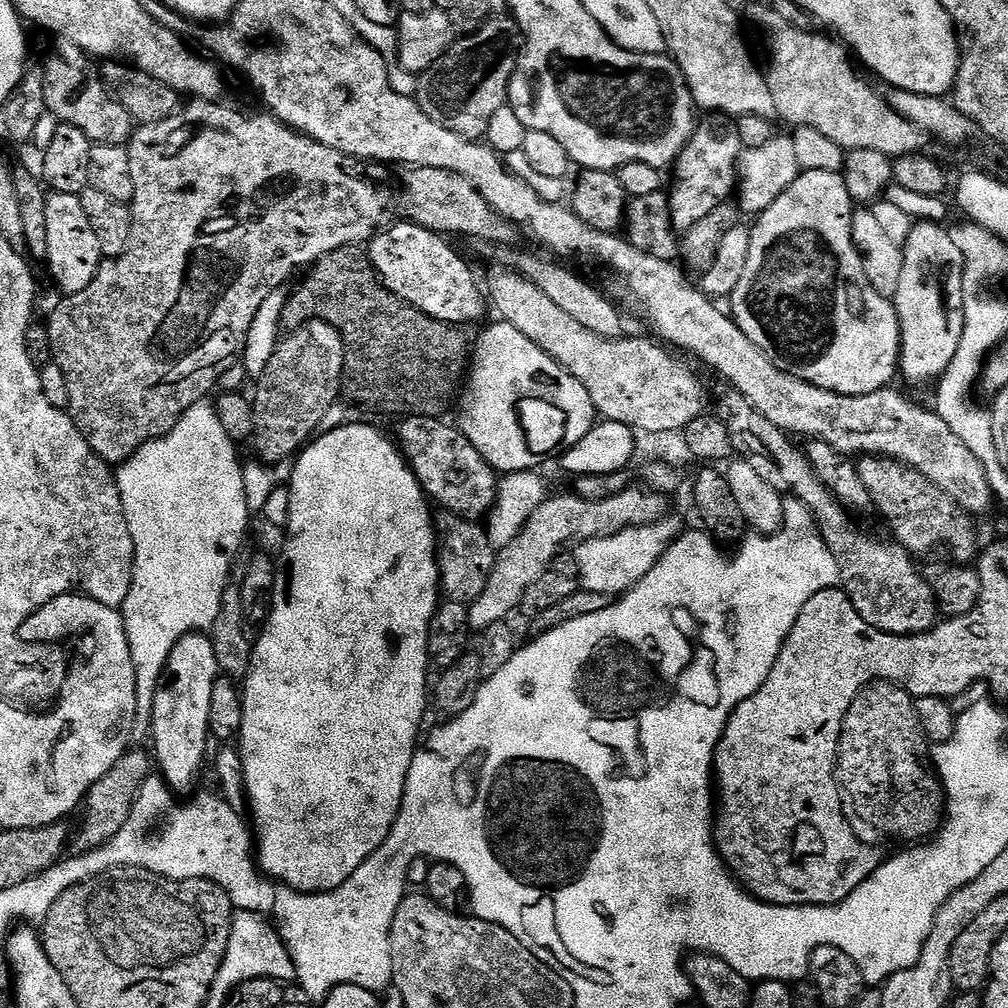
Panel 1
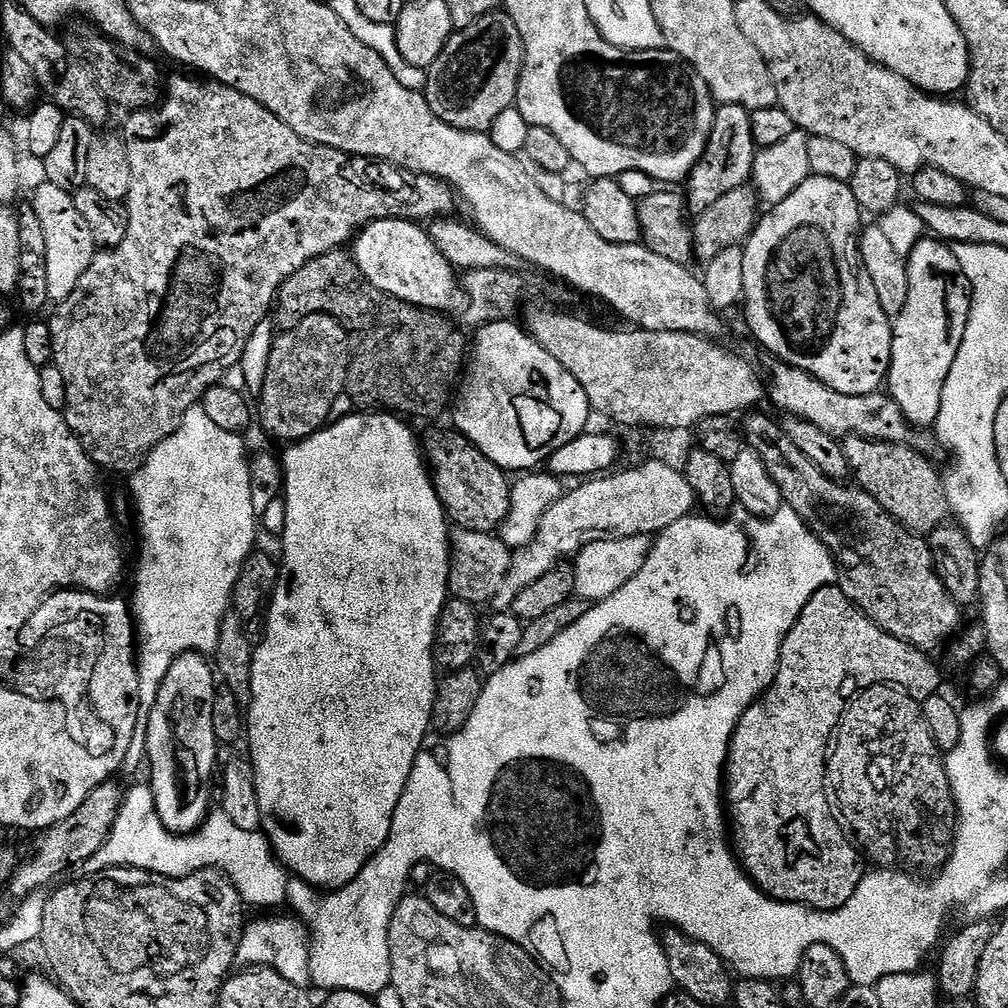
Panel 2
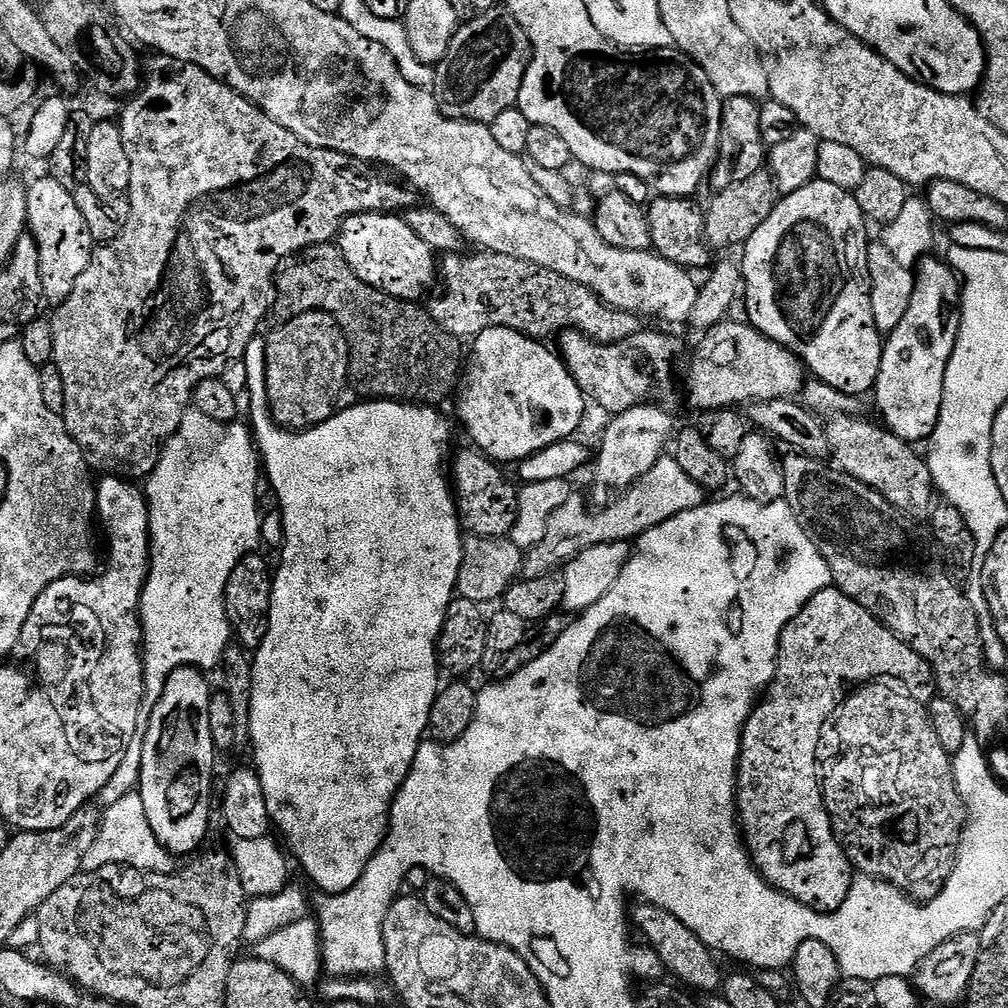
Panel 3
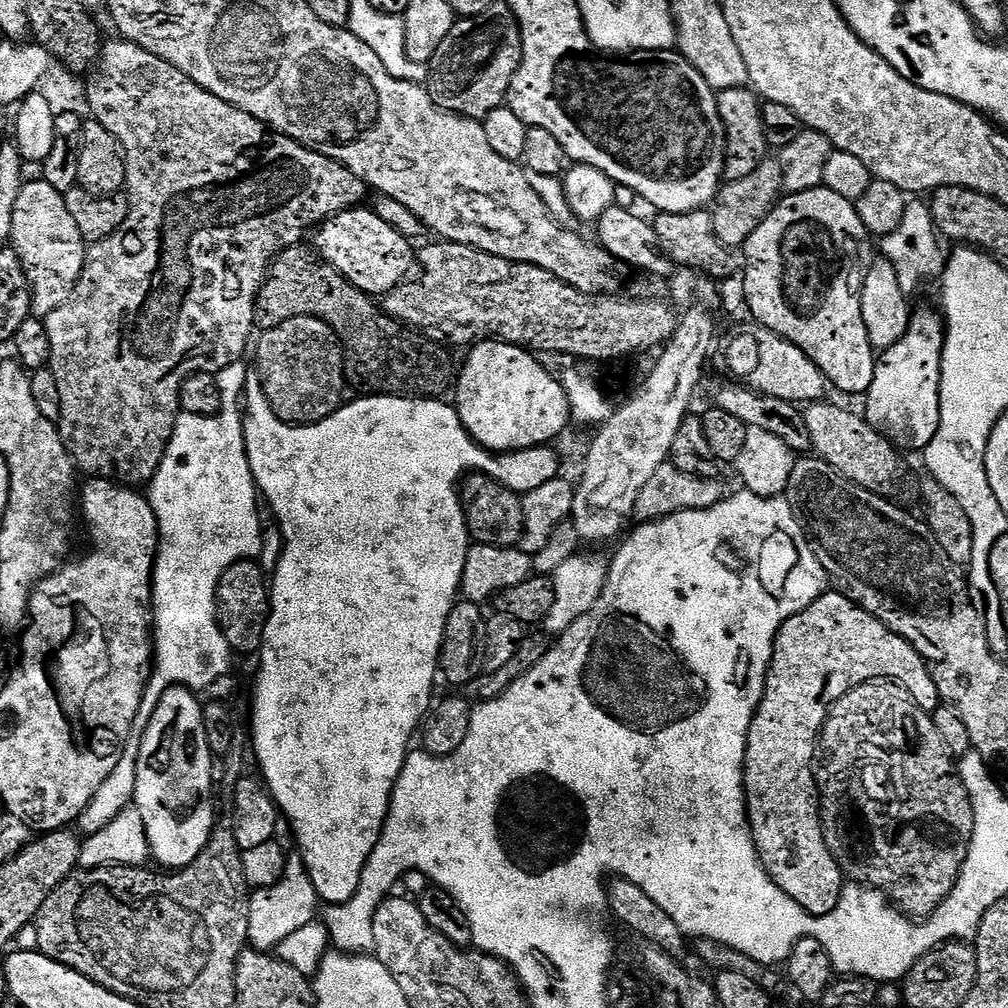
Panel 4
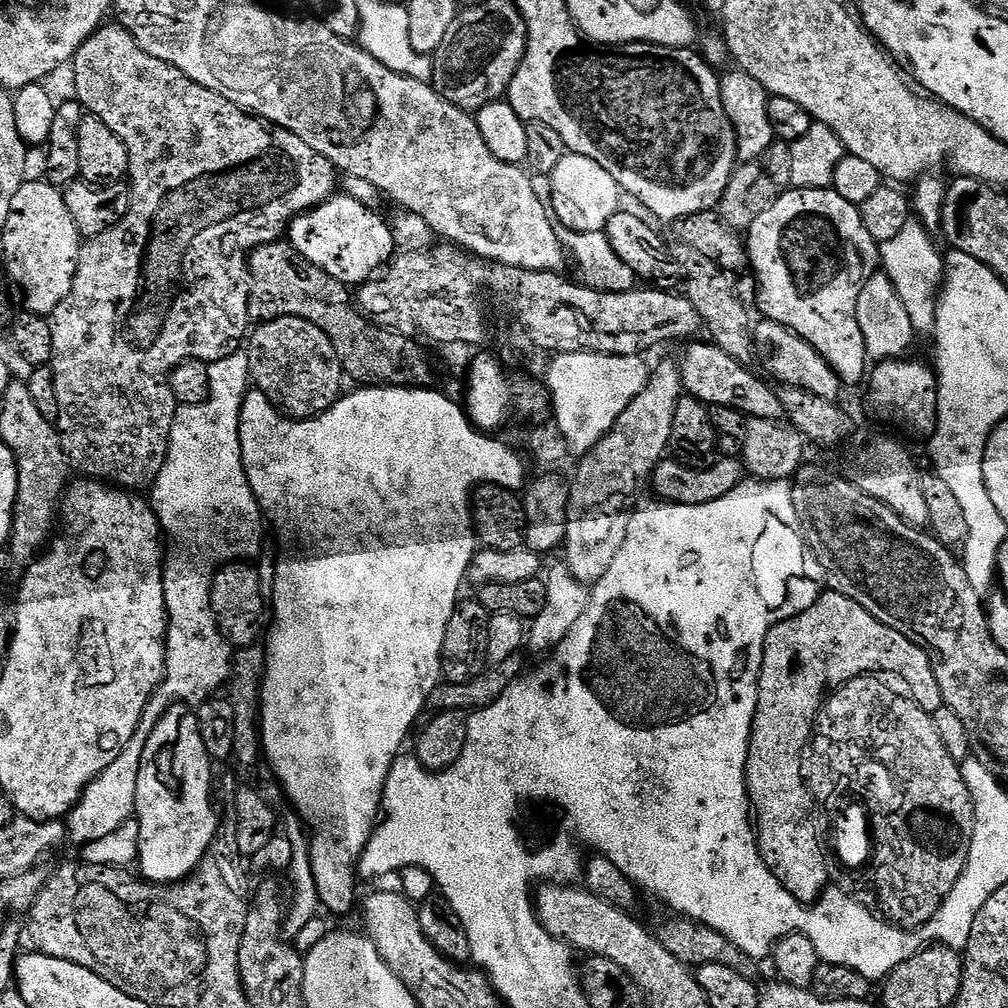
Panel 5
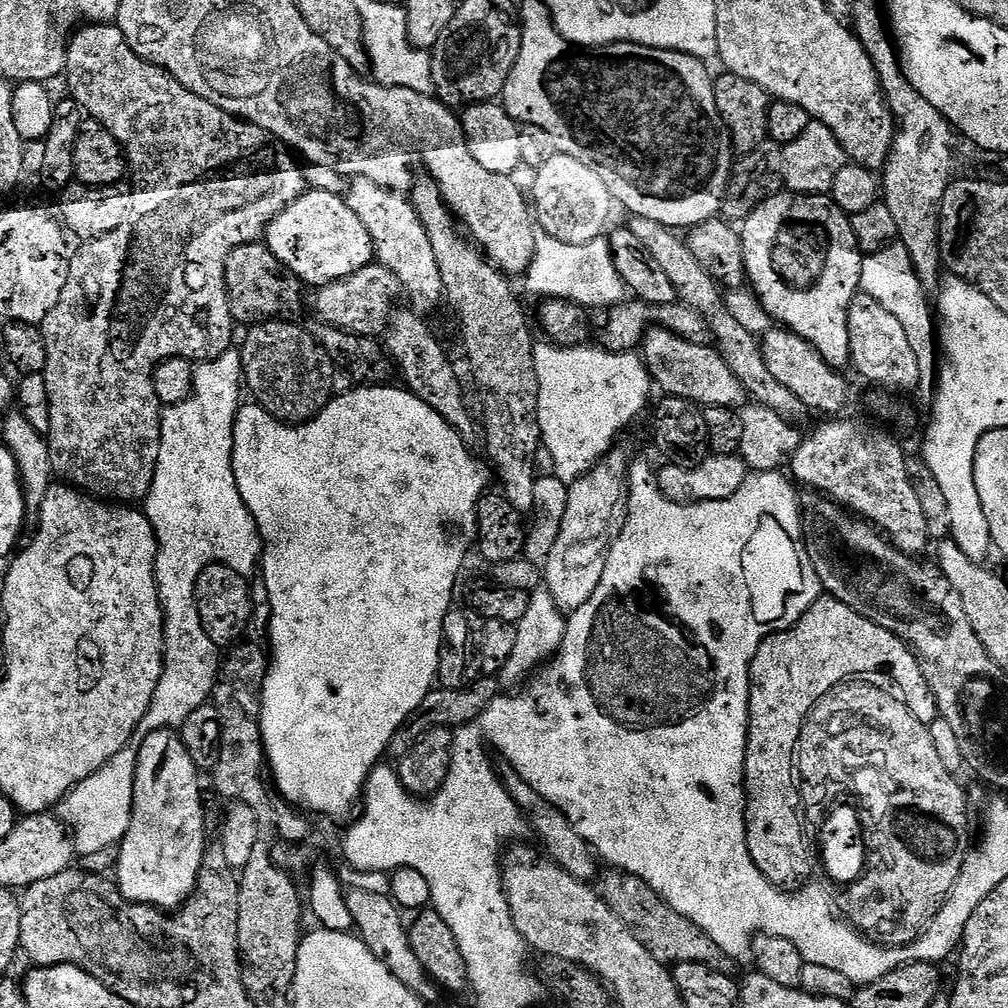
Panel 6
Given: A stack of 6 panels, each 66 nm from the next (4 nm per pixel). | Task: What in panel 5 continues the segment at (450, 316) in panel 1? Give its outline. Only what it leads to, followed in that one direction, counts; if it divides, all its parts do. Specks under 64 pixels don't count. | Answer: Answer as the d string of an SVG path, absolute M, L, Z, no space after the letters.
M337 194L325 204L320 204L311 212L305 212L303 216L291 221L286 229L286 240L306 262L318 266L326 274L330 274L344 284L359 286L373 279L389 263L387 260L391 258L392 251L396 252L398 248L389 221L387 219L384 221L381 216L364 209L362 202L355 201L352 197Z

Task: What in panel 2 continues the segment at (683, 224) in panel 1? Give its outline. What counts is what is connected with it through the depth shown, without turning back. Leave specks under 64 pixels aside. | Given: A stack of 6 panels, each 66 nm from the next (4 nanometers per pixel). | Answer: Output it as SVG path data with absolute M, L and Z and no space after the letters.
M720 104L717 107L706 150L702 158L692 167L692 173L686 181L689 213L699 214L709 210L718 198L725 197L732 190L738 190L751 181L752 167L758 151L751 134L751 116L752 112L742 105Z

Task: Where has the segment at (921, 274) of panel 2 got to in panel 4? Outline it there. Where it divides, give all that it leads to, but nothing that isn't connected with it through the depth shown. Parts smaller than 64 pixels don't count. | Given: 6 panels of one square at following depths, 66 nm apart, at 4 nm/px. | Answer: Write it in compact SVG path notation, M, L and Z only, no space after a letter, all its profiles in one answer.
M917 309L911 315L909 327L902 338L877 357L874 381L864 394L866 404L862 408L862 415L872 428L901 451L922 452L933 441L941 425L941 354L946 332L944 319L937 311Z

